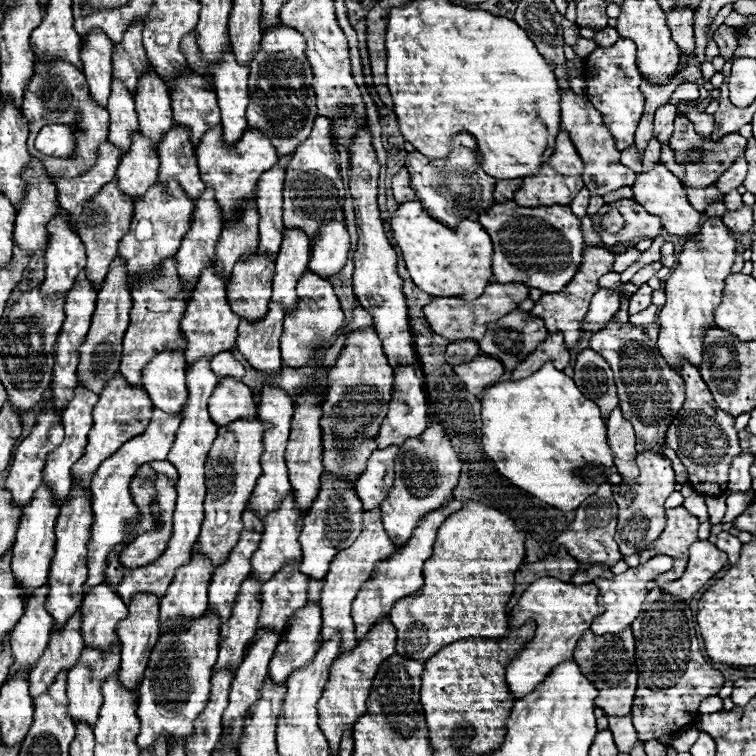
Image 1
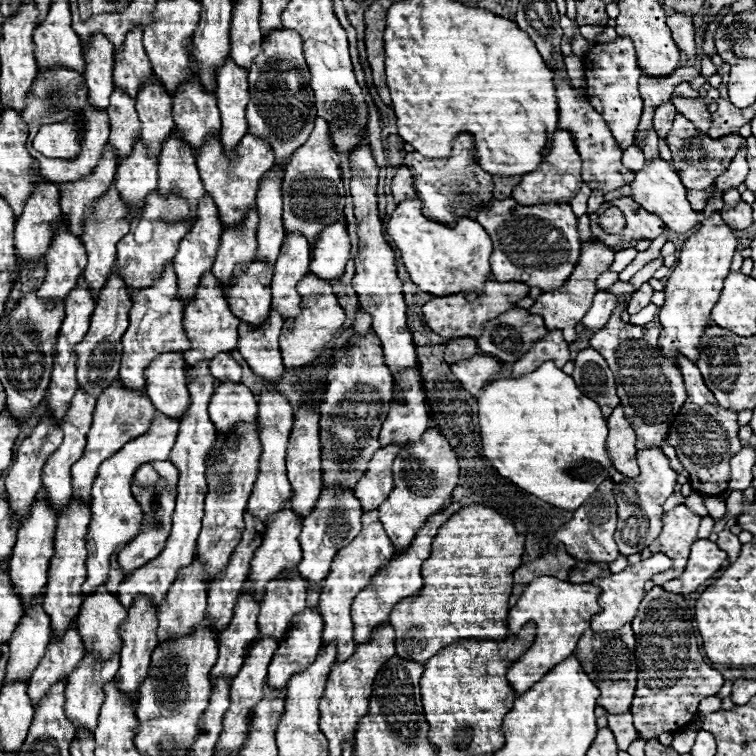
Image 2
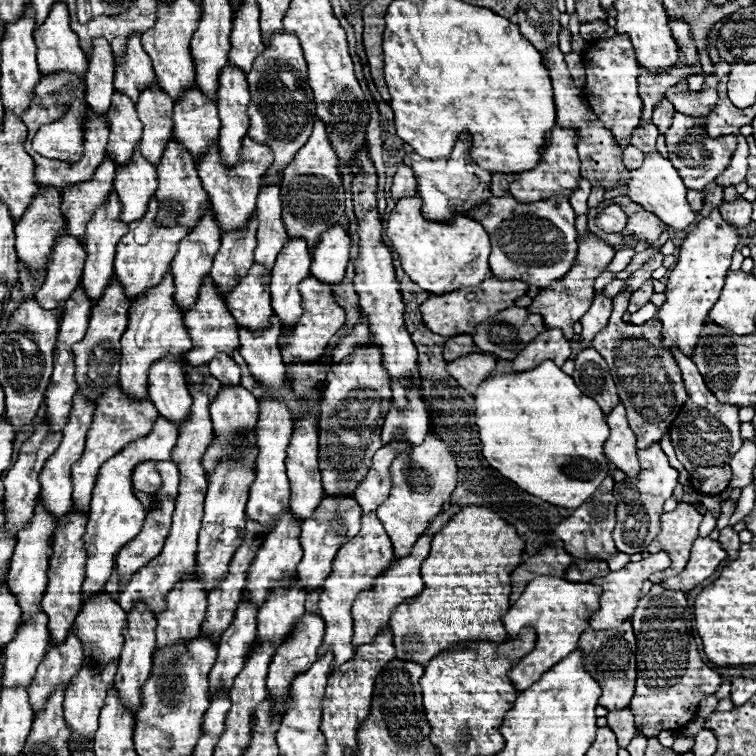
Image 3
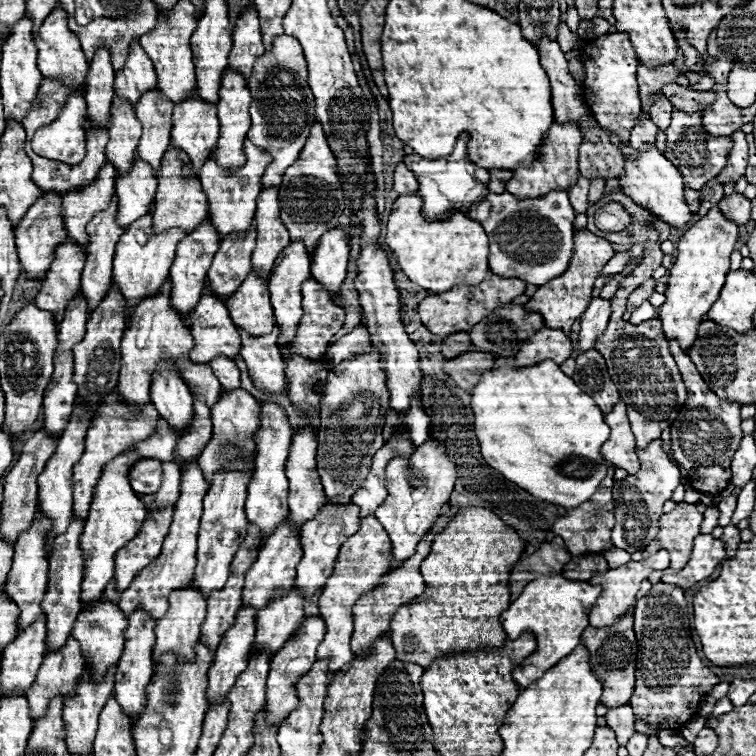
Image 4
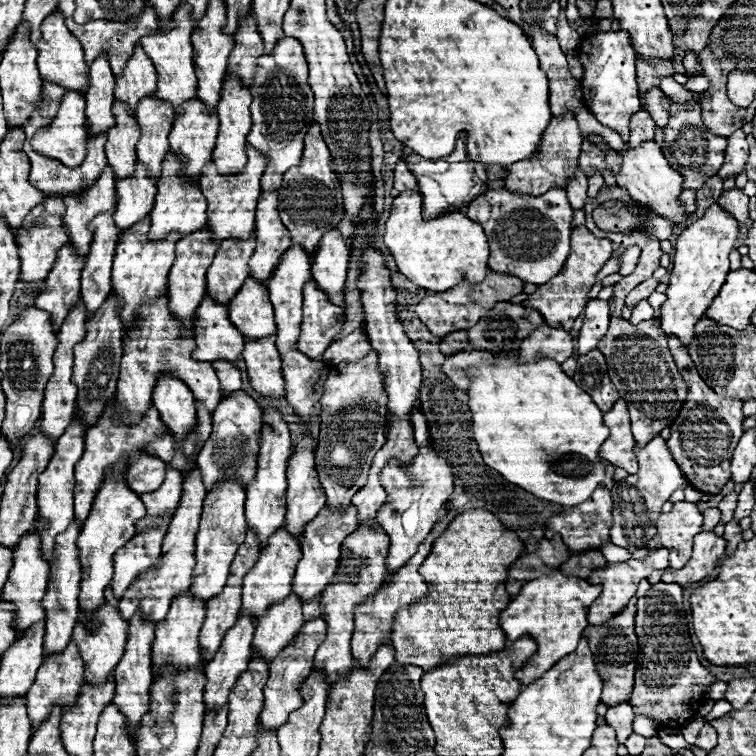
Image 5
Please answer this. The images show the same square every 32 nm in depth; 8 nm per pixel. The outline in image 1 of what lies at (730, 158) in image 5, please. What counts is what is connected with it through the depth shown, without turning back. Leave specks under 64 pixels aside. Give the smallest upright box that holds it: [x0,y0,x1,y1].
[716,154,748,194]

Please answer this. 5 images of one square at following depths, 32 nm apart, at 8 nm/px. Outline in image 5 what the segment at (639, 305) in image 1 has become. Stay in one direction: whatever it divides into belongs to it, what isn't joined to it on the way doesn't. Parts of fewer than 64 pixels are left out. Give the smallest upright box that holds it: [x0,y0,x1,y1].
[626,278,660,308]

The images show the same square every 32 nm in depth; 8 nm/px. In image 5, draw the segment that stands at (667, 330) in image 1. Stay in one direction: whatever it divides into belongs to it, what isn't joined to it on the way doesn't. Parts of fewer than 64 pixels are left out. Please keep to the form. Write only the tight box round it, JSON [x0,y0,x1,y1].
[660,204,738,346]

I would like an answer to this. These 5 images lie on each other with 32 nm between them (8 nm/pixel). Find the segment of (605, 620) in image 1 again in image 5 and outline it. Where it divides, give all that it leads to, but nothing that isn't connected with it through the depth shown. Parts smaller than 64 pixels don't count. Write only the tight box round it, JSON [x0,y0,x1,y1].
[588,548,668,626]

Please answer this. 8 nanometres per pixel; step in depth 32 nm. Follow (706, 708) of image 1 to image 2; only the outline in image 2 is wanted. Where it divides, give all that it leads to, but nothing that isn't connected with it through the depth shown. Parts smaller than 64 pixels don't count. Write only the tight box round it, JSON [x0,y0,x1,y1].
[698,696,720,714]

